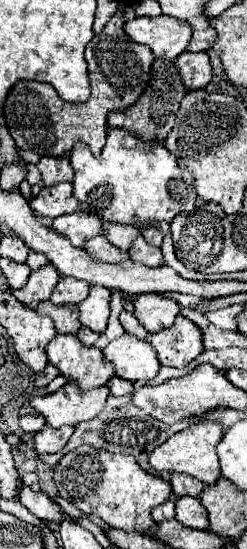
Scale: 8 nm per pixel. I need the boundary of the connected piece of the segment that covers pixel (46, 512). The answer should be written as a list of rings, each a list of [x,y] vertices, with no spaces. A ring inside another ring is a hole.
[[[21,486],[21,500],[19,500],[31,514],[45,522],[75,522],[75,518],[67,516],[59,504],[55,504],[47,494],[37,494],[27,486]]]

